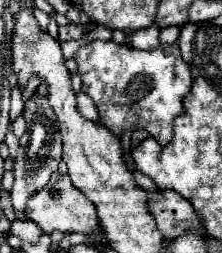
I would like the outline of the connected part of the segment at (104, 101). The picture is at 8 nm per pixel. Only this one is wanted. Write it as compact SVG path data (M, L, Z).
M95 39L87 45L83 45L75 53L75 61L77 61L77 73L81 75L81 81L83 81L81 91L87 93L95 101L101 125L105 125L115 135L133 131L137 127L145 127L149 131L149 135L155 137L161 145L169 143L169 139L173 137L173 119L175 119L175 115L183 113L183 97L187 95L187 91L191 89L191 83L193 83L189 65L181 59L177 43L159 45L153 51L139 51L131 45L119 45L115 41Z

